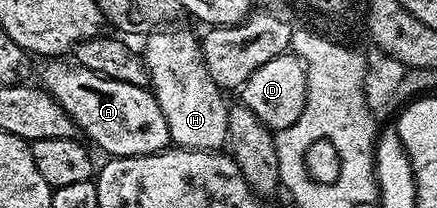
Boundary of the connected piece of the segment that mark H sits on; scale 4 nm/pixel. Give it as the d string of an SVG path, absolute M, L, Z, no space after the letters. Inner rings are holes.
M161 27L145 39L149 40L142 47L142 59L150 91L155 94L158 106L162 106L175 147L221 151L228 143L229 101L224 101L225 93L206 70L198 36L188 28L176 27Z

